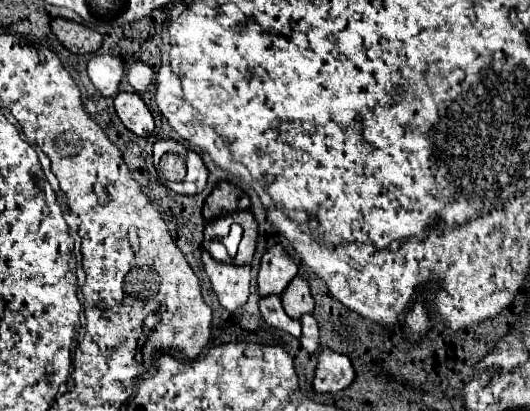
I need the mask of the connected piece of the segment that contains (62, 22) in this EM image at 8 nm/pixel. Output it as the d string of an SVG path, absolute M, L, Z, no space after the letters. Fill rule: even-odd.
M56 17L56 19L52 19L50 25L52 25L54 35L60 39L60 43L66 49L70 49L72 53L84 55L84 53L94 53L100 49L102 35L82 23L76 23L76 21L70 21L64 17Z

